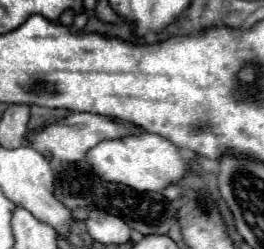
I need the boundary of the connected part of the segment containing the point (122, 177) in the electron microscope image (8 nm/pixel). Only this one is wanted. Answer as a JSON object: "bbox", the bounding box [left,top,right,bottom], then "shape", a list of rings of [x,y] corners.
{"bbox":[84,131,188,191],"shape":[[[146,131],[138,133],[138,137],[120,137],[120,139],[100,141],[94,149],[86,153],[84,161],[90,161],[94,175],[102,177],[104,181],[122,183],[138,191],[162,191],[172,181],[182,179],[184,173],[188,171],[184,155],[176,145],[172,145],[164,137],[158,137]]]}

